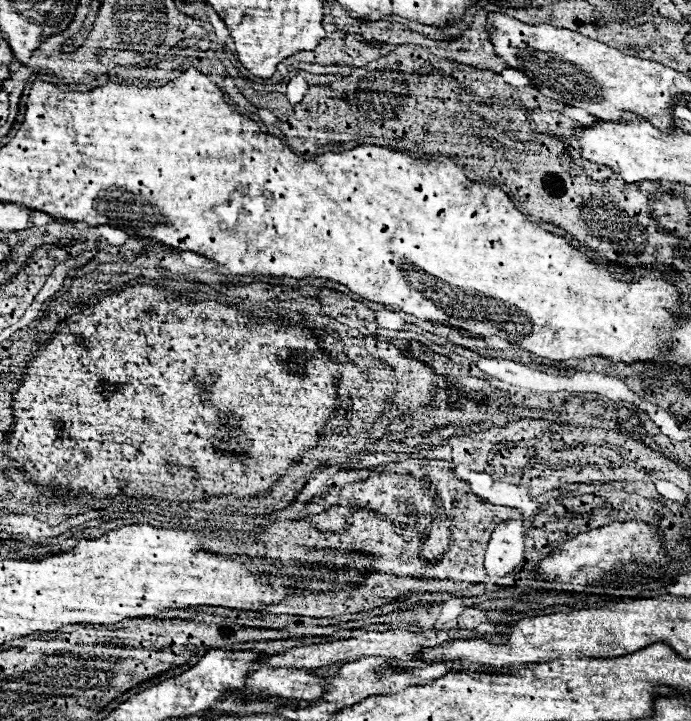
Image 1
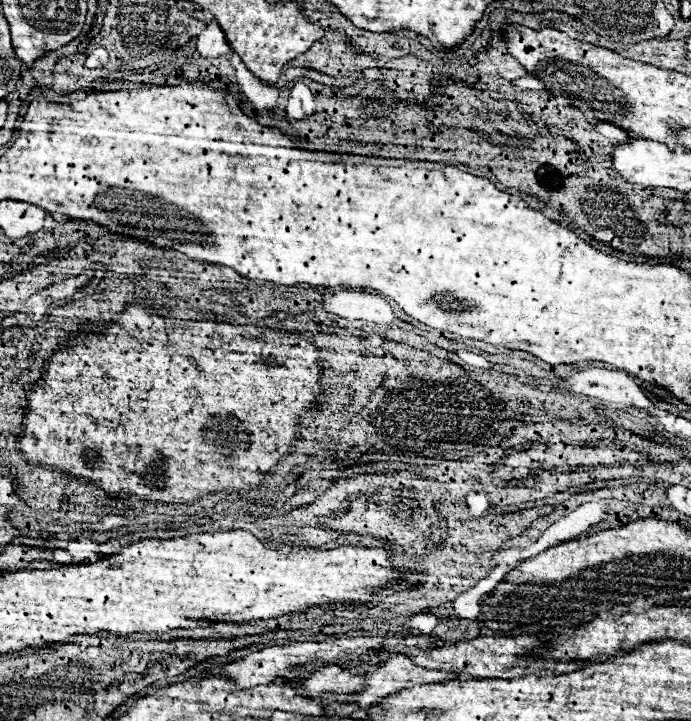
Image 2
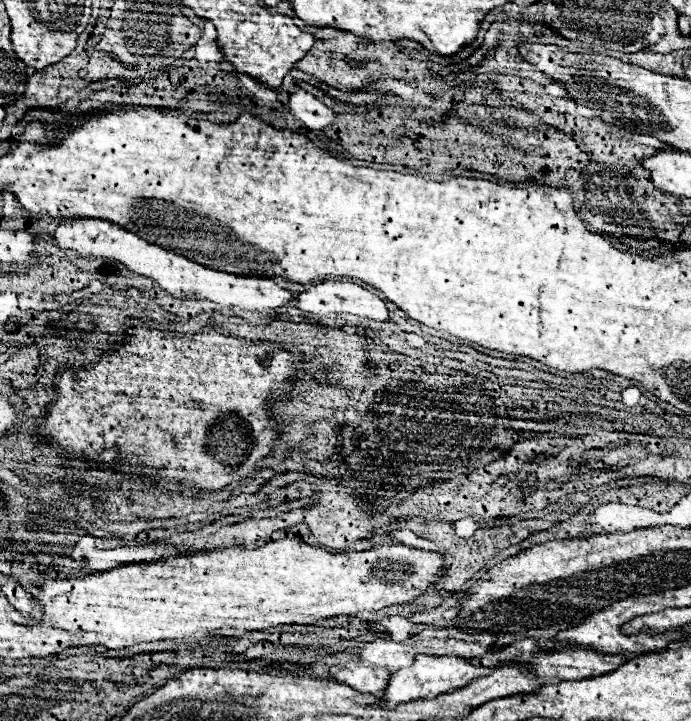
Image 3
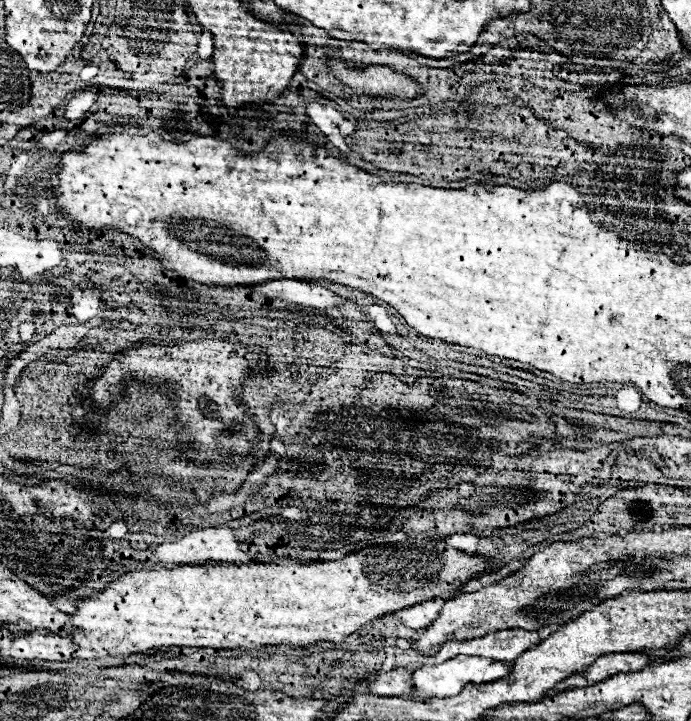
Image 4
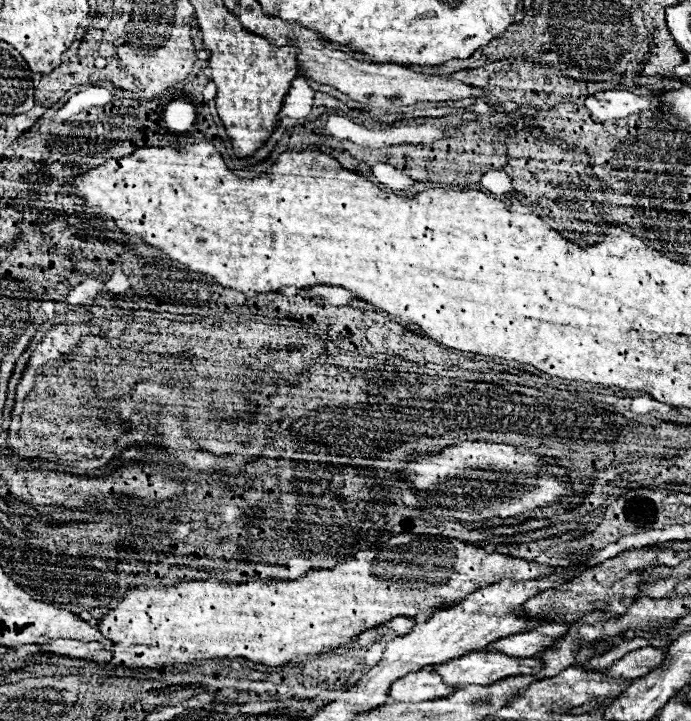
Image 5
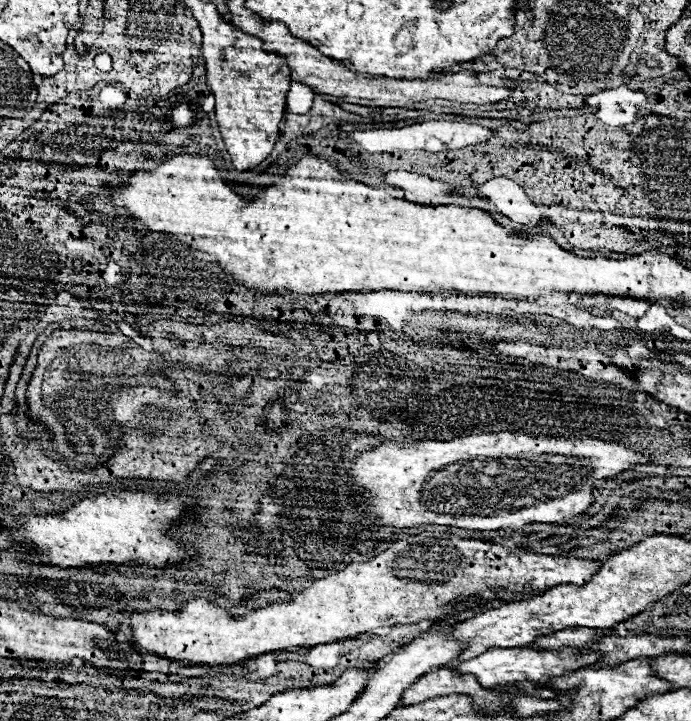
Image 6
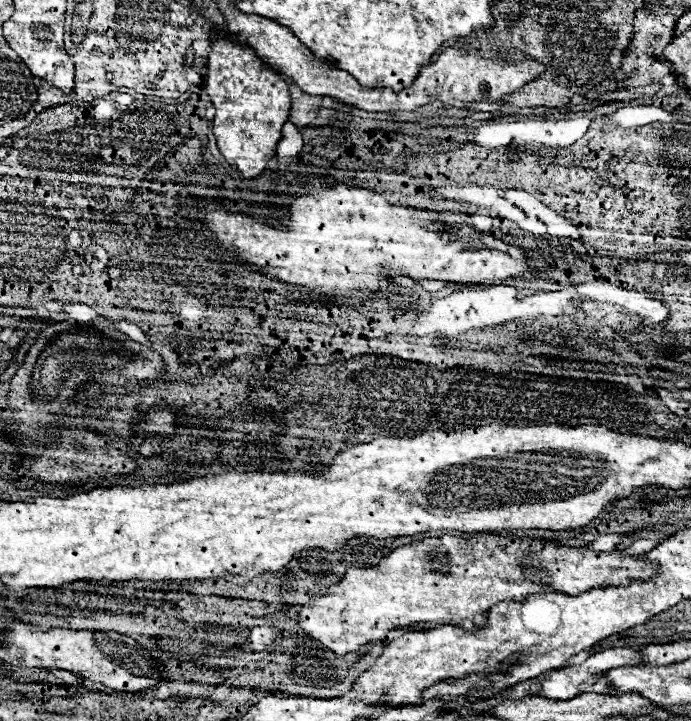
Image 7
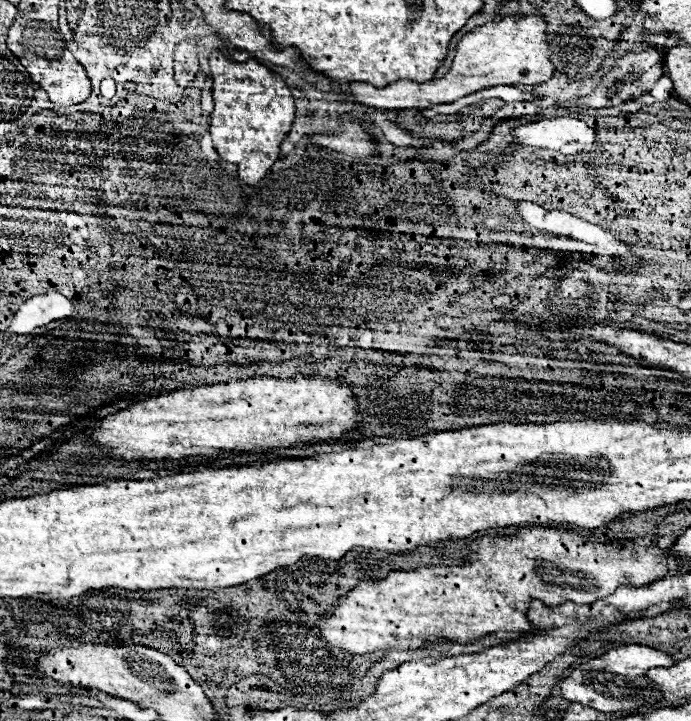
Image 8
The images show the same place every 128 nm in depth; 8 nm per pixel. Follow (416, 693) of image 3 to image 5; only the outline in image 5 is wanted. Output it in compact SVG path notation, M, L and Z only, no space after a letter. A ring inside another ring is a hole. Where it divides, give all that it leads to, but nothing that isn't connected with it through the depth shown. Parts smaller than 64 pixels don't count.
M470 652L446 664L430 666L432 672L440 674L442 680L450 686L464 688L468 684L488 686L498 680L506 680L510 676L536 674L542 670L542 660L528 658L516 660L512 656L504 656L504 652Z

